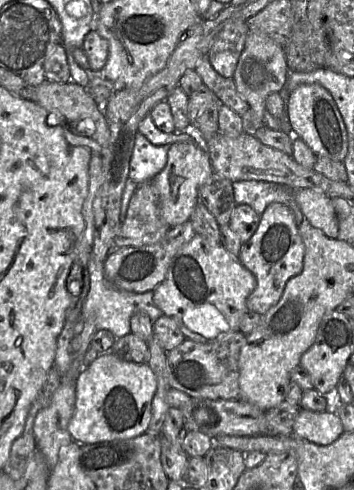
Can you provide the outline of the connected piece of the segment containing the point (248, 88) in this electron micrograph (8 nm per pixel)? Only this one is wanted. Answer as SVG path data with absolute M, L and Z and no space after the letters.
M250 31L231 79L239 94L251 108L252 134L265 125L266 100L270 94L286 89L288 74L289 69L283 46L261 31Z

